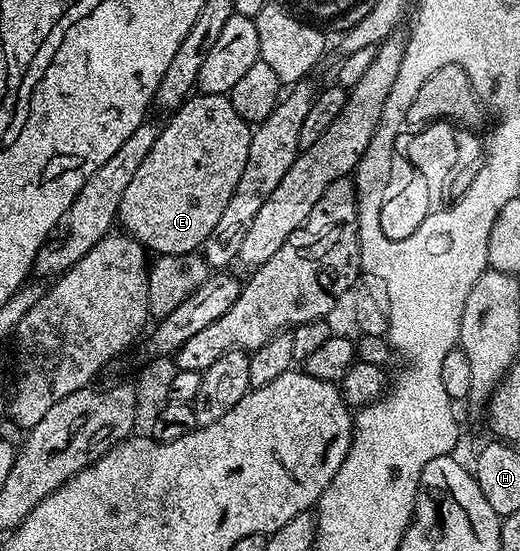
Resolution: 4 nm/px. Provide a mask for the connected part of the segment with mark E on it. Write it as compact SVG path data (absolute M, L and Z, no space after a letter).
M222 93L189 96L165 121L168 122L162 125L154 147L150 147L150 155L146 155L138 171L134 171L134 179L130 179L122 195L118 214L123 232L140 242L145 250L152 252L153 249L156 255L194 252L203 246L206 235L214 231L222 211L226 211L226 203L230 203L238 179L242 179L242 167L246 167L246 155L250 155L253 130L253 126L234 111L231 101Z

